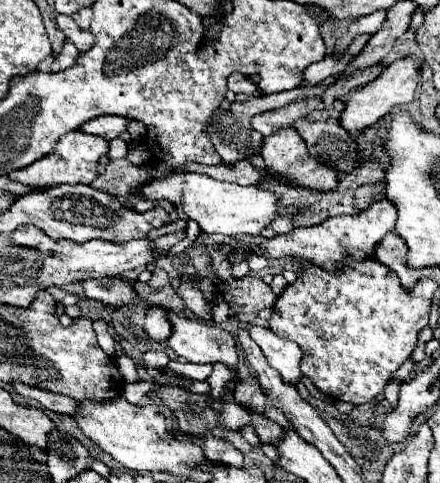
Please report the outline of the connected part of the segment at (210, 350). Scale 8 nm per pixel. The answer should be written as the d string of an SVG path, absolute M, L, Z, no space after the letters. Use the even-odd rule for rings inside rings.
M170 314L172 320L172 336L166 340L166 344L182 358L186 358L188 362L194 364L214 364L214 362L222 362L226 366L230 366L232 370L238 370L238 354L236 354L236 340L230 332L222 330L220 326L214 324L204 324L198 320L190 320L190 318L180 318L176 314Z

